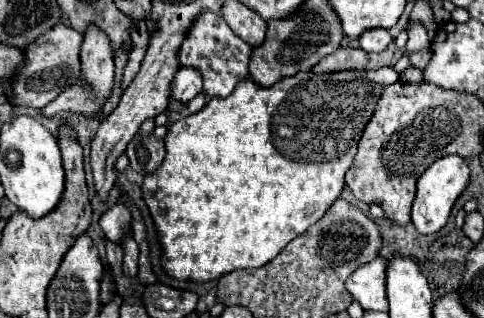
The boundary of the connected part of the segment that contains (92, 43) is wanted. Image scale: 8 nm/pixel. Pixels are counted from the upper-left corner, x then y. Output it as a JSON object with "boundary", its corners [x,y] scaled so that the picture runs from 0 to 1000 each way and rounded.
{"boundary":[[[184,82],[176,101],[176,126],[163,164],[163,189],[171,201],[171,239],[163,245],[163,264],[155,277],[147,277],[147,289],[130,289],[122,308],[114,308],[105,327],[97,327],[93,340],[85,340],[85,352],[93,365],[114,365],[122,352],[151,352],[163,365],[196,365],[213,346],[217,321],[229,302],[233,264],[238,264],[238,208],[233,208],[233,176],[229,176],[229,138],[221,126],[221,113],[213,107],[213,94],[205,94],[200,82]]]}

